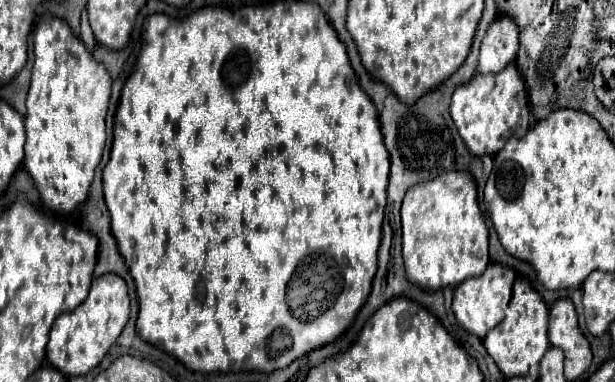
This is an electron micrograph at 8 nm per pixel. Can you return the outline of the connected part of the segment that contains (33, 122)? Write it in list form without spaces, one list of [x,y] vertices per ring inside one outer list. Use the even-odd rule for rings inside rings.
[[[41,16],[35,22],[33,30],[35,44],[35,64],[31,74],[31,86],[27,92],[24,118],[26,142],[23,167],[35,182],[35,188],[41,194],[43,204],[53,212],[71,212],[77,204],[81,204],[93,182],[93,172],[101,160],[105,148],[105,116],[111,96],[111,76],[103,64],[99,64],[91,52],[83,46],[79,38],[73,36],[67,22],[55,16]]]

